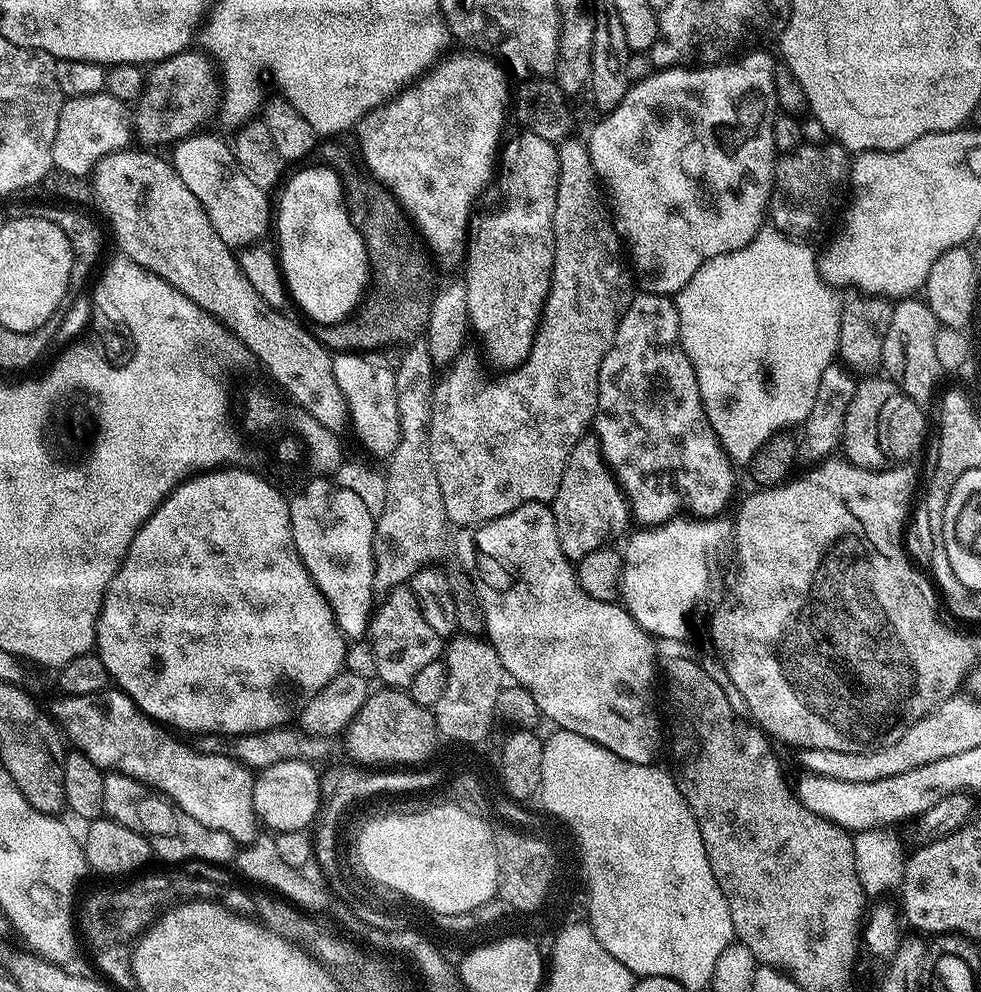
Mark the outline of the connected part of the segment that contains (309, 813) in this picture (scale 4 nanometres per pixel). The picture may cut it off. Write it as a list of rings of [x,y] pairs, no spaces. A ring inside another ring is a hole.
[[[295,760],[294,762],[278,762],[274,766],[263,769],[255,777],[252,789],[254,790],[254,810],[257,821],[273,833],[286,830],[304,830],[308,823],[317,819],[319,811],[320,794],[319,782],[321,777],[312,768],[307,760]]]

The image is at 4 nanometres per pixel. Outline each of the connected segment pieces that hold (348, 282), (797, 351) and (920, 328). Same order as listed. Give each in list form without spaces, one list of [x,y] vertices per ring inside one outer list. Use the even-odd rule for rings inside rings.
[[[302,168],[294,172],[283,185],[280,213],[274,216],[274,232],[280,235],[278,259],[284,282],[291,299],[297,300],[301,310],[317,320],[317,325],[336,324],[352,312],[352,300],[360,293],[360,268],[364,268],[364,260],[332,260],[332,256],[343,252],[355,254],[360,249],[360,240],[356,240],[356,232],[344,220],[336,176],[332,172],[305,172]]]
[[[761,227],[760,231],[756,233],[756,237],[746,246],[704,263],[694,274],[694,278],[690,278],[690,282],[686,282],[686,286],[674,297],[680,323],[680,345],[684,347],[684,352],[694,366],[694,374],[698,378],[698,390],[706,410],[706,418],[720,441],[720,447],[724,449],[724,455],[732,462],[751,461],[756,452],[773,436],[783,433],[785,430],[792,430],[788,428],[794,427],[795,424],[803,425],[810,412],[814,410],[814,400],[818,398],[818,382],[822,382],[822,373],[826,370],[826,366],[834,363],[838,356],[841,301],[839,299],[836,301],[837,293],[832,285],[820,276],[817,253],[800,247],[804,246],[798,246],[797,241],[784,236],[777,228]]]
[[[901,299],[893,307],[890,326],[886,330],[886,338],[880,355],[887,379],[895,382],[915,404],[921,406],[928,406],[931,402],[932,395],[936,392],[936,379],[942,376],[938,354],[934,351],[937,327],[936,315],[932,313],[923,299]]]

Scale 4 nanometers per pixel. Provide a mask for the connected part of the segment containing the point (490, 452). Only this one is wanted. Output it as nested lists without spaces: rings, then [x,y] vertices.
[[[569,138],[561,140],[558,145],[560,153],[560,173],[558,174],[558,198],[554,206],[554,242],[556,253],[552,263],[552,281],[548,296],[544,300],[544,310],[540,313],[540,322],[536,326],[536,337],[532,343],[530,354],[524,359],[524,363],[513,367],[505,376],[497,380],[488,380],[476,388],[476,364],[468,358],[460,358],[447,369],[444,377],[442,375],[435,381],[432,391],[432,409],[429,416],[428,448],[430,462],[433,464],[433,472],[437,476],[438,487],[441,490],[442,500],[445,503],[445,514],[447,519],[454,525],[468,524],[467,526],[481,526],[490,520],[497,520],[518,510],[523,504],[548,504],[558,494],[558,486],[562,486],[562,474],[566,470],[566,462],[570,462],[570,450],[578,446],[578,442],[593,427],[596,419],[596,407],[598,406],[598,374],[602,370],[602,358],[610,350],[614,342],[614,334],[618,330],[618,322],[626,314],[634,295],[634,276],[630,271],[629,261],[626,259],[625,249],[622,247],[622,237],[616,230],[613,217],[610,215],[609,205],[602,195],[601,185],[592,159],[588,153],[587,143],[583,139]]]

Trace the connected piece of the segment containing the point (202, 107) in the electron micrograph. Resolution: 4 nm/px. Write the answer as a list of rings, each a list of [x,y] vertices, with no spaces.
[[[185,50],[174,54],[170,58],[159,61],[147,69],[146,79],[144,81],[144,90],[140,95],[140,99],[134,104],[134,136],[137,141],[141,140],[141,145],[144,146],[156,146],[152,144],[165,144],[165,146],[171,146],[176,143],[177,140],[184,140],[186,137],[193,135],[208,119],[211,118],[222,104],[222,80],[218,75],[217,65],[214,63],[213,57],[209,55],[207,51],[199,50],[200,52],[192,52],[193,50]]]

